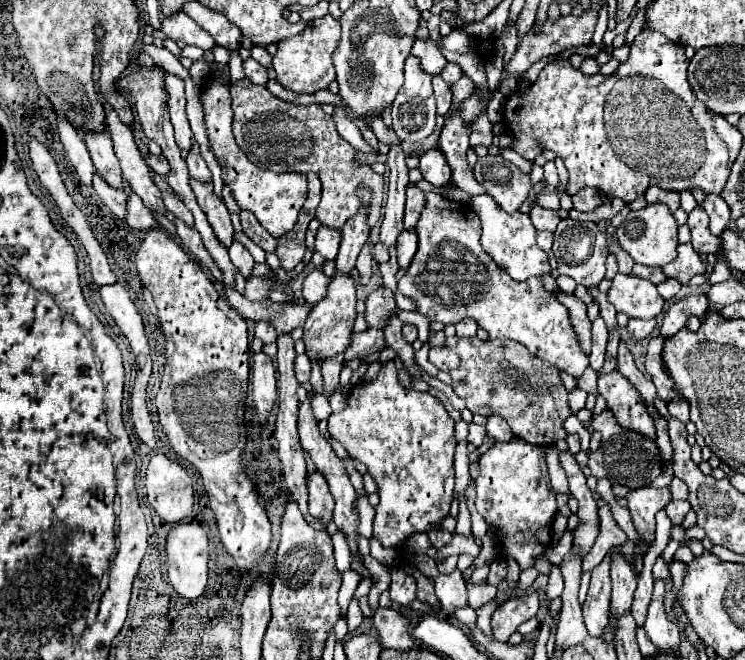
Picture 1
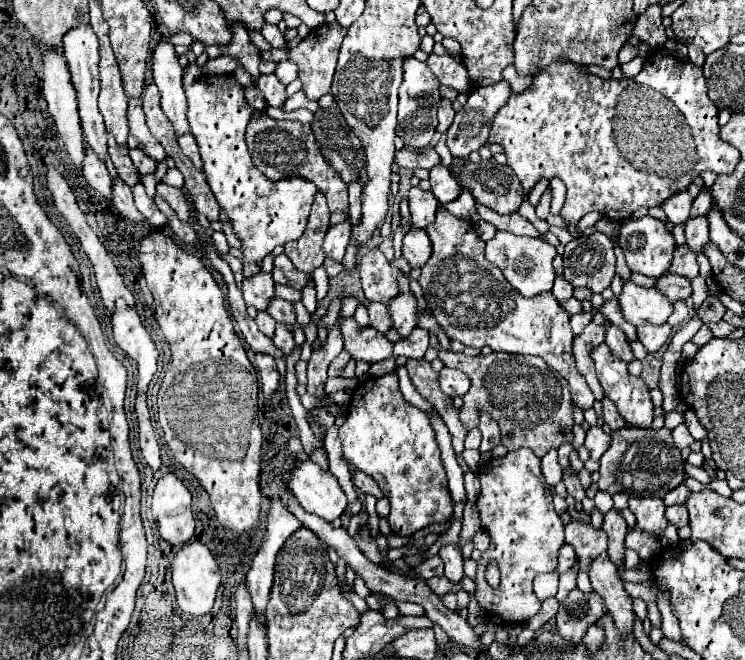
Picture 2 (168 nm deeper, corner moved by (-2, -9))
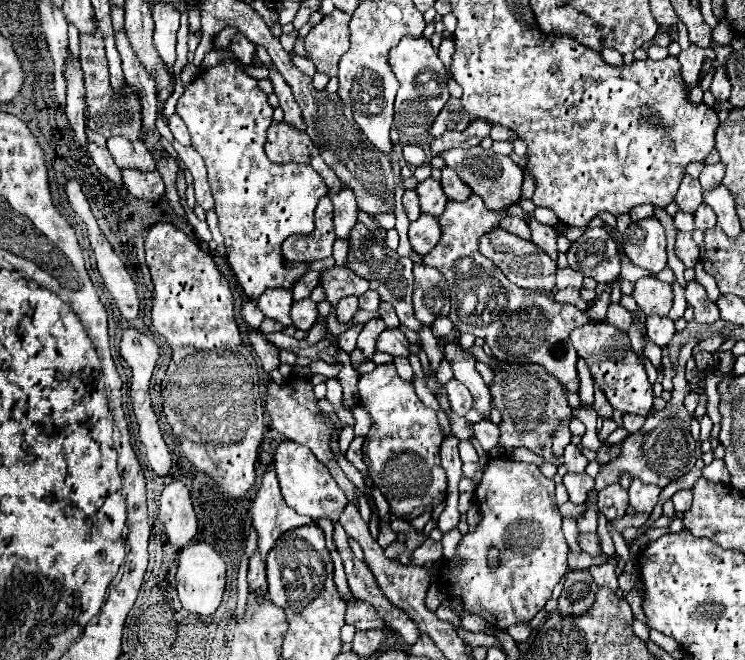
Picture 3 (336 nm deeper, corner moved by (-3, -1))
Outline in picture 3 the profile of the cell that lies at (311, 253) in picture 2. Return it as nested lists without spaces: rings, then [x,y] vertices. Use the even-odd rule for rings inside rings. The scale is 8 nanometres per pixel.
[[[322,196],[316,208],[316,230],[314,236],[294,234],[282,246],[282,252],[290,262],[314,262],[332,256],[332,244],[336,240],[332,224],[332,202]]]

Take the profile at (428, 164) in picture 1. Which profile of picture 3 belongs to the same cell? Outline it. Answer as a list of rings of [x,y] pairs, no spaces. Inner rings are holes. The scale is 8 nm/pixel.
[[[448,166],[442,168],[442,188],[444,188],[444,194],[448,196],[448,200],[456,200],[456,202],[462,202],[462,200],[470,198],[470,194],[472,194],[472,190]]]

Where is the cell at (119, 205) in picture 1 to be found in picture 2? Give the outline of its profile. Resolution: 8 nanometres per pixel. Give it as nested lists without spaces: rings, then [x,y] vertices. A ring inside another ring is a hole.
[[[85,146],[85,168],[83,168],[83,176],[87,178],[89,186],[95,188],[101,196],[107,199],[111,203],[111,197],[113,194],[113,180],[105,164],[89,150],[89,146]]]

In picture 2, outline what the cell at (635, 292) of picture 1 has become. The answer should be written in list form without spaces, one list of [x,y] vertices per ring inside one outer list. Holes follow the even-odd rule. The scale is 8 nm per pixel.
[[[633,282],[623,284],[623,290],[617,300],[621,306],[623,318],[633,326],[641,326],[645,322],[659,326],[673,312],[673,304],[659,290],[643,288]]]

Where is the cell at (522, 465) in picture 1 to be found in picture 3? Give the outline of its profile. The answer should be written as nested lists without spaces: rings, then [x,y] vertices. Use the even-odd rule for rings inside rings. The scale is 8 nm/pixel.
[[[510,458],[490,460],[484,478],[476,490],[476,502],[482,512],[482,520],[472,534],[462,536],[456,546],[454,560],[448,560],[440,568],[440,584],[450,598],[458,598],[466,614],[478,614],[488,624],[504,630],[518,622],[530,622],[550,600],[554,586],[568,572],[566,554],[568,544],[562,534],[562,516],[556,510],[554,480],[546,478],[536,464],[524,464]],[[496,548],[500,552],[498,568],[490,568],[488,550]]]

